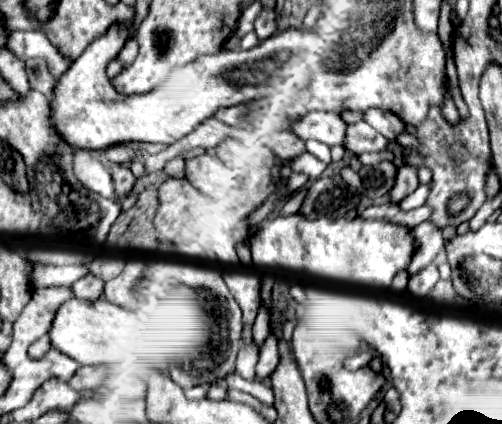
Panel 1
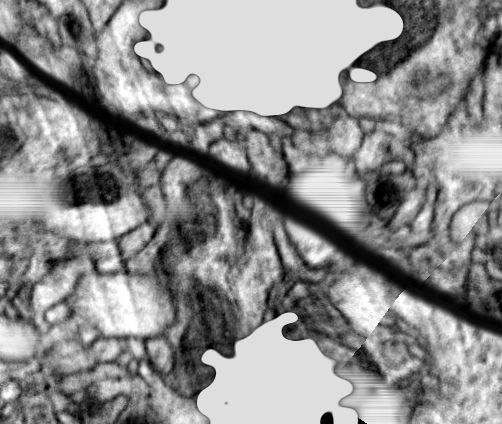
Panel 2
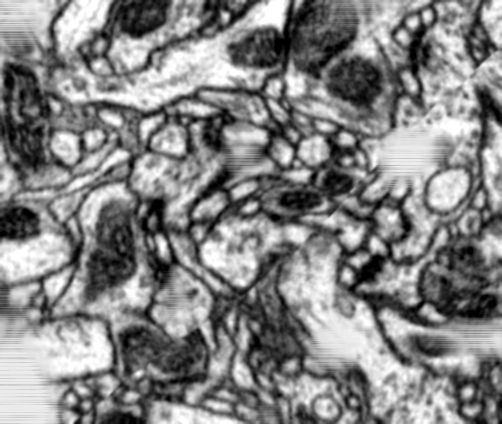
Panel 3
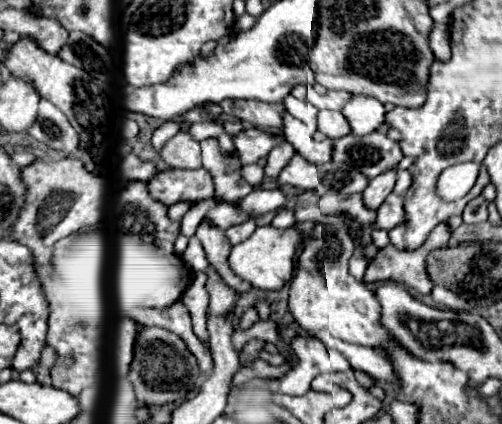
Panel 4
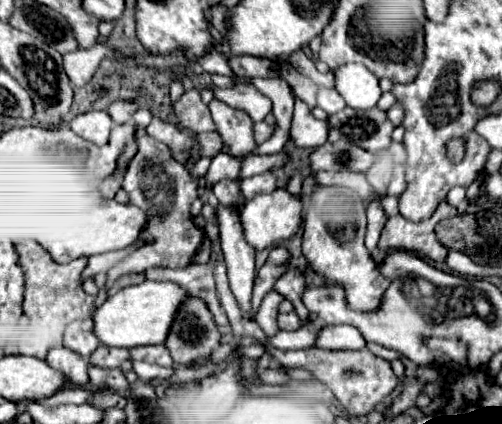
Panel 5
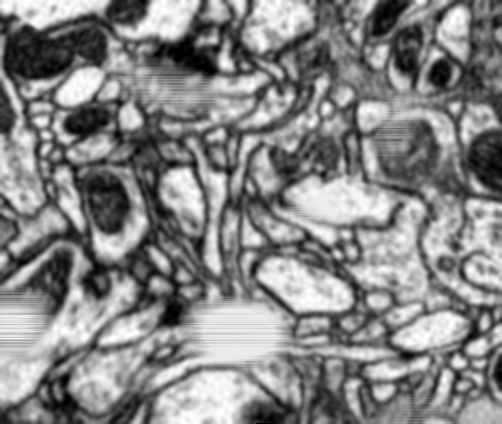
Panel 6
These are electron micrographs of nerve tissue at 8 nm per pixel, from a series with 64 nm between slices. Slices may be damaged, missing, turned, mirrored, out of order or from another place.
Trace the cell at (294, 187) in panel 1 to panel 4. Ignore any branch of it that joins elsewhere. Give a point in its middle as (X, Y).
(266, 201)

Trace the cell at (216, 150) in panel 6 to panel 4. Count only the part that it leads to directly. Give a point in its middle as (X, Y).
(217, 248)

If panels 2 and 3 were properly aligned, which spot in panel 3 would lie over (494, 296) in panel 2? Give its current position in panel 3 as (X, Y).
(446, 297)

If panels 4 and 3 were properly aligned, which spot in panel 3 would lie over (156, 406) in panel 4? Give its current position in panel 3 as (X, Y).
(168, 378)

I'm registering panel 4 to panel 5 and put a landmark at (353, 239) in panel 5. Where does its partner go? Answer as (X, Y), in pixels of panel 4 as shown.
(339, 263)

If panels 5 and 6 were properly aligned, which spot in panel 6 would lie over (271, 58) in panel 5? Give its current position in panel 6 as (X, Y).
(184, 49)

